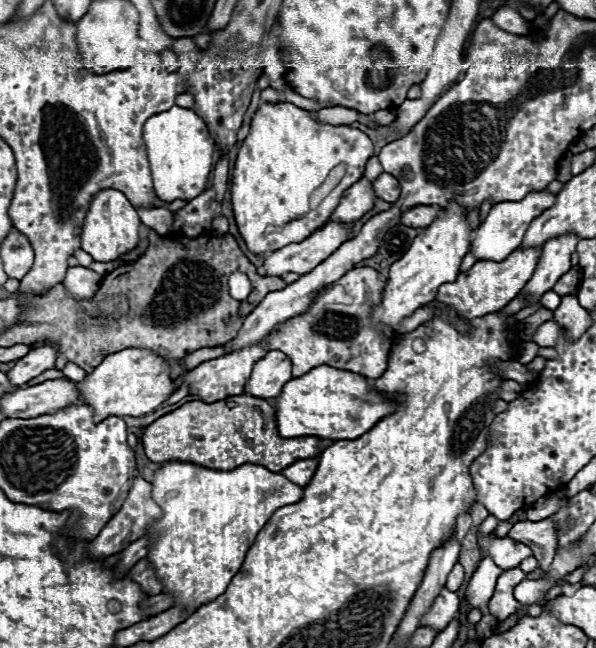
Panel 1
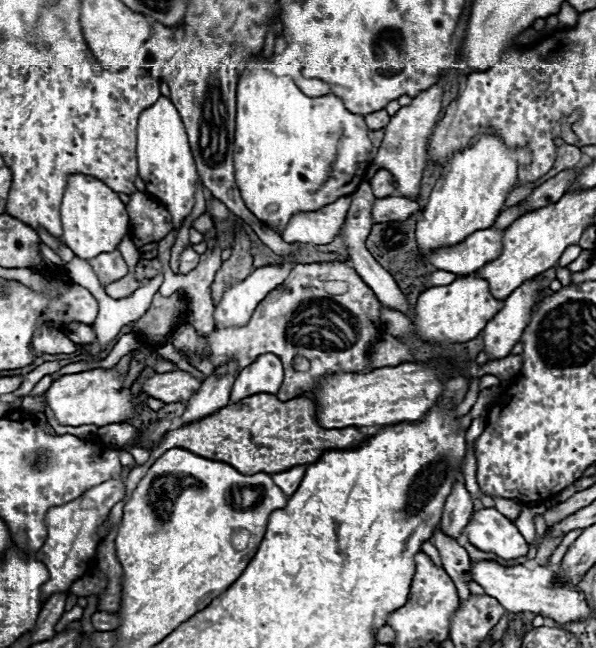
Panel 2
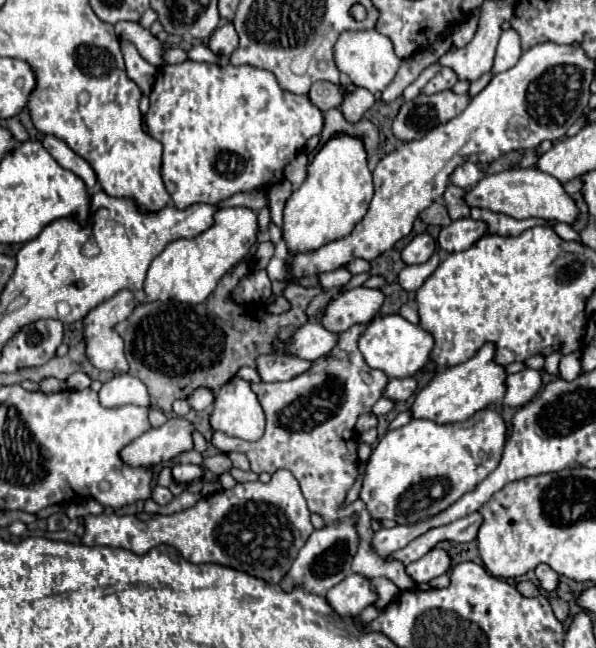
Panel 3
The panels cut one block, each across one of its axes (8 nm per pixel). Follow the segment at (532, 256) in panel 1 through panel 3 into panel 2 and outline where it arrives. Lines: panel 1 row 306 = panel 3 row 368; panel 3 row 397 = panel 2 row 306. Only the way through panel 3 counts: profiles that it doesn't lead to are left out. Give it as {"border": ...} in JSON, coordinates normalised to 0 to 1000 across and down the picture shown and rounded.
{"border":[[[772,426],[758,438],[728,441],[705,454],[698,478],[695,478],[695,500],[701,503],[708,525],[725,528],[785,528],[799,522],[812,503],[846,475],[846,463],[836,463],[822,454],[822,441],[805,426]]]}

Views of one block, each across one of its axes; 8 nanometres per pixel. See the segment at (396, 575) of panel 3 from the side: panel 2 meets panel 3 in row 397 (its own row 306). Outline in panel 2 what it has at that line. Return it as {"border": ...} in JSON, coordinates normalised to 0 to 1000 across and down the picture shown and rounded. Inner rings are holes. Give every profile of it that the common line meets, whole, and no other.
{"border":[[[527,404],[500,407],[490,423],[433,469],[409,503],[369,506],[349,515],[346,528],[359,565],[393,556],[406,571],[436,546],[463,546],[477,562],[470,617],[490,617],[503,611],[503,602],[520,605],[544,577],[611,574],[621,565],[624,534],[641,515],[638,466],[597,417],[577,404]],[[497,549],[510,549],[520,559],[513,574],[493,571],[490,552]]]}

